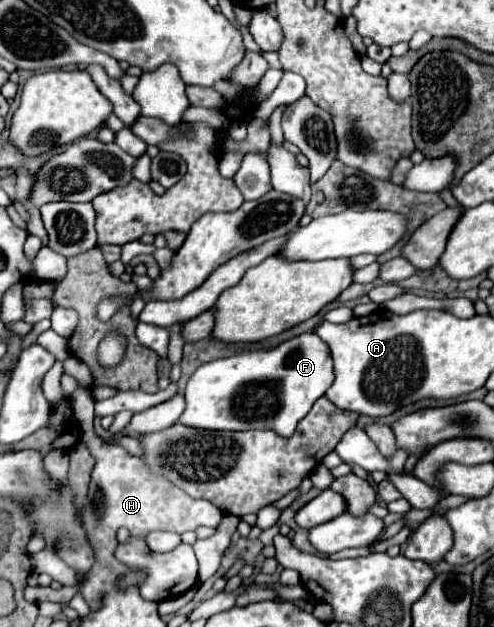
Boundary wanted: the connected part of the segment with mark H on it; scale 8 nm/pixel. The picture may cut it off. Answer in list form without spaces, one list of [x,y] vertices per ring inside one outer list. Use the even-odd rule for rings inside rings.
[[[78,387],[70,401],[82,429],[80,441],[96,459],[88,497],[82,511],[82,527],[86,529],[86,537],[90,539],[94,551],[94,565],[86,573],[80,585],[80,593],[84,601],[90,605],[90,609],[98,611],[98,607],[102,607],[102,599],[108,587],[140,587],[146,579],[144,571],[134,571],[114,557],[114,551],[118,547],[116,533],[120,527],[128,527],[132,537],[146,537],[152,531],[174,531],[182,535],[184,531],[194,531],[200,525],[218,527],[224,513],[210,501],[194,499],[186,495],[182,489],[174,487],[174,483],[168,483],[168,479],[162,479],[162,475],[154,475],[146,467],[146,463],[142,463],[142,459],[130,455],[124,447],[106,445],[104,439],[100,439],[94,431],[94,397],[88,389]]]

